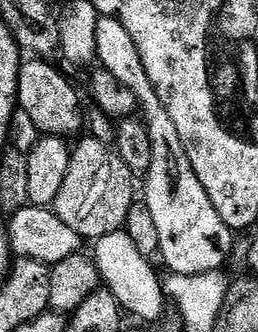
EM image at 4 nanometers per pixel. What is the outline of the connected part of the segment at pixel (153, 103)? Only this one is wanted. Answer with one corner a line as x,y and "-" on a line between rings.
104,16
97,22
97,57
98,63
102,69
113,74
121,84
127,86
135,94
141,115
143,114
144,123
150,137
150,167
145,175
145,197
144,203
153,217
153,223
157,229
157,240
159,258
165,262
170,269
169,272
179,276
196,276
201,273
220,271
224,265
223,262
233,246
232,229
225,226
221,216
217,214
216,208
212,206
205,188
197,178
196,171
193,170
192,162
185,152
184,143
181,142
177,126
174,125
168,110
165,109
161,98
157,97
153,84
149,81
149,76
145,68
141,65
140,54
137,52
137,46
133,43
133,38
121,26
121,22
114,16

